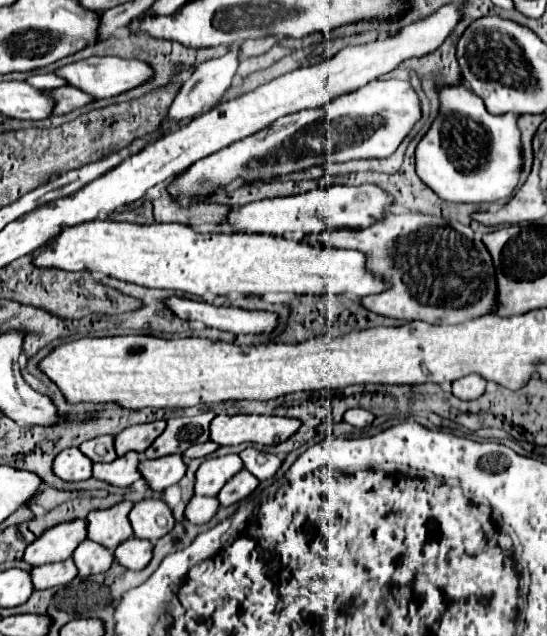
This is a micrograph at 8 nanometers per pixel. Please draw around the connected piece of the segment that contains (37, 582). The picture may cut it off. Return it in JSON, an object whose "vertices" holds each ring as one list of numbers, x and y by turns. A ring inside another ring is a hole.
{"vertices":[[66,559,60,563,34,567,30,575,32,575,32,583,36,589,48,589,48,587,58,587,58,585,70,583,78,575,78,569,72,559]]}

